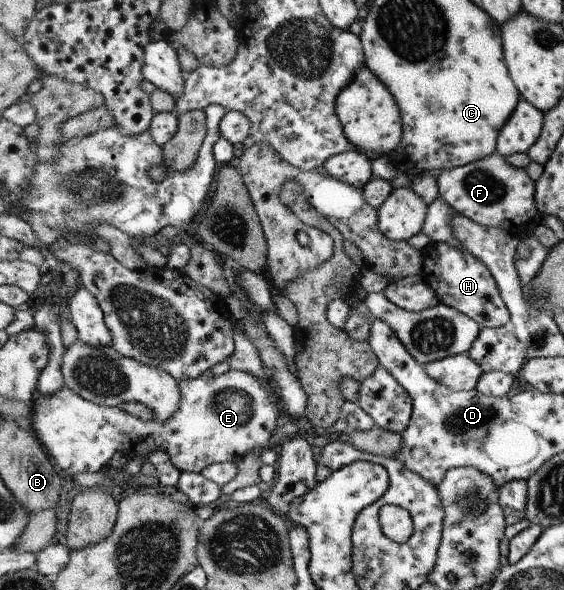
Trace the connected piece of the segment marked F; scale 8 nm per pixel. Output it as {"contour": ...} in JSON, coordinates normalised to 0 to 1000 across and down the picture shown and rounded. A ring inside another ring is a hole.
{"contour":[[[885,259],[803,288],[784,288],[777,293],[775,310],[777,329],[807,358],[849,381],[936,397],[959,376],[959,363],[945,337],[949,314],[934,300],[934,290],[913,286]]]}

